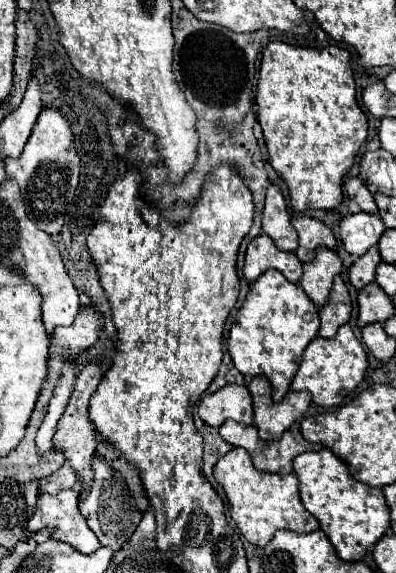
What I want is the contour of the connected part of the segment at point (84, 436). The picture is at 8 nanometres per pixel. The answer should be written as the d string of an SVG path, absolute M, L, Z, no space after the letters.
M95 362L87 364L79 376L77 376L77 382L75 382L75 388L73 388L73 394L71 394L71 400L57 424L57 432L53 436L53 450L61 452L65 456L65 460L73 466L73 470L77 472L77 478L79 482L83 484L83 492L89 492L89 486L93 482L93 470L91 470L91 460L93 460L93 454L95 454L95 446L97 446L97 432L93 430L93 424L89 420L89 398L91 394L95 392L99 380L103 376L103 368Z

